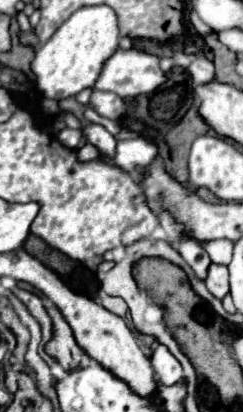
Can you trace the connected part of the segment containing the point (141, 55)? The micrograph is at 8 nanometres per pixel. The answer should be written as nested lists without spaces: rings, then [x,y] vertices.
[[[128,48],[116,50],[116,54],[104,62],[94,88],[114,92],[120,98],[136,98],[154,92],[164,80],[158,56]]]

